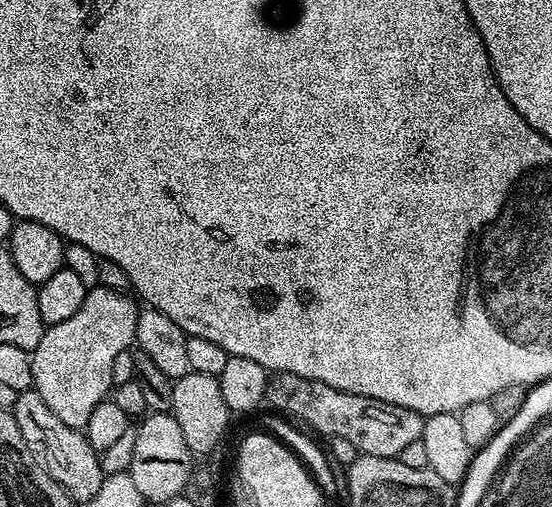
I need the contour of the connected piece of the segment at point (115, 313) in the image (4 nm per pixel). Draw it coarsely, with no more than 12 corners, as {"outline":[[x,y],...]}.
{"outline":[[92,286],[31,351],[33,388],[83,430],[140,307]]}

